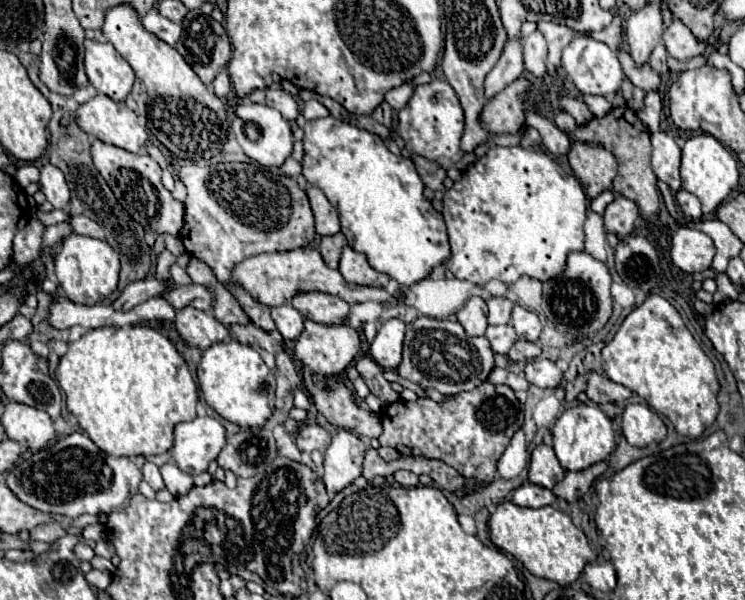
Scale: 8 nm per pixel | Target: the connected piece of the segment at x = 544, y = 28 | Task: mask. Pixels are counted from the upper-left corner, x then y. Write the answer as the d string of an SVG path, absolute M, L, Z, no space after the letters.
M538 21L538 29L544 35L544 39L548 41L548 71L556 73L556 69L560 67L562 49L572 41L574 31L566 25L546 23L546 21Z

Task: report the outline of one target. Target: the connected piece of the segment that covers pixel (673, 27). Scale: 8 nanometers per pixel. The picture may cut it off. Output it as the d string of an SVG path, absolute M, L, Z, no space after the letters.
M676 17L672 19L670 27L664 31L662 39L664 39L668 53L680 61L688 61L696 55L702 55L706 49L704 43L698 43L696 37L690 33L690 29L682 21L678 21Z

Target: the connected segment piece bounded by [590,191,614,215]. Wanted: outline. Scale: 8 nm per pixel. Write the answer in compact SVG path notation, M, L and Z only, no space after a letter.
M604 191L602 195L598 195L594 201L590 201L590 205L592 205L592 209L596 211L596 213L604 213L604 209L610 205L614 201L614 195L612 195L612 191Z

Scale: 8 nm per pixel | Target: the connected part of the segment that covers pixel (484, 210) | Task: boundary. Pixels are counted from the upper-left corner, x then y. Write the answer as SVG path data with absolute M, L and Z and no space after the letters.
M492 145L470 169L462 173L462 179L444 193L444 219L450 237L452 259L448 263L456 279L466 279L474 285L484 285L490 279L500 279L512 285L522 275L548 281L562 273L566 257L572 251L584 249L584 221L586 221L588 197L578 179L560 169L560 165L538 149L524 147L498 147Z

